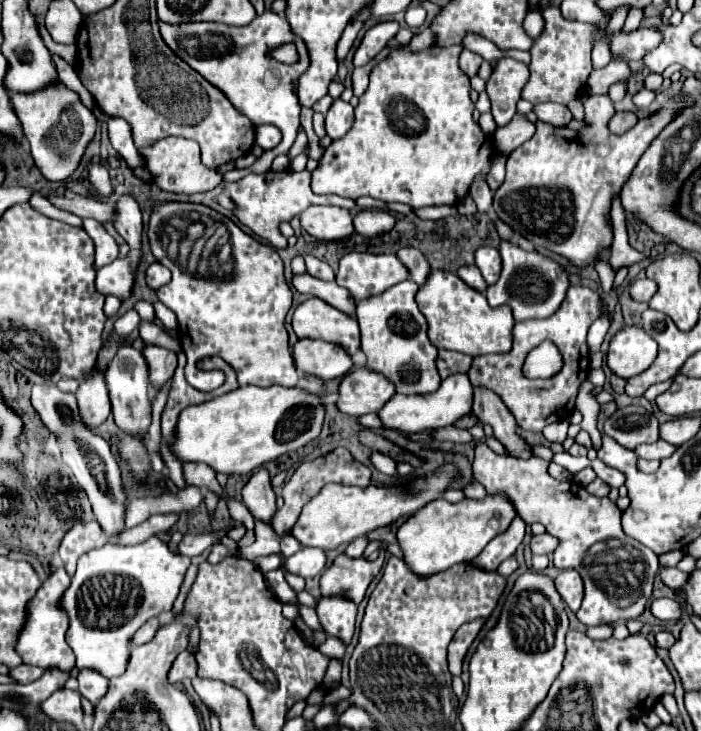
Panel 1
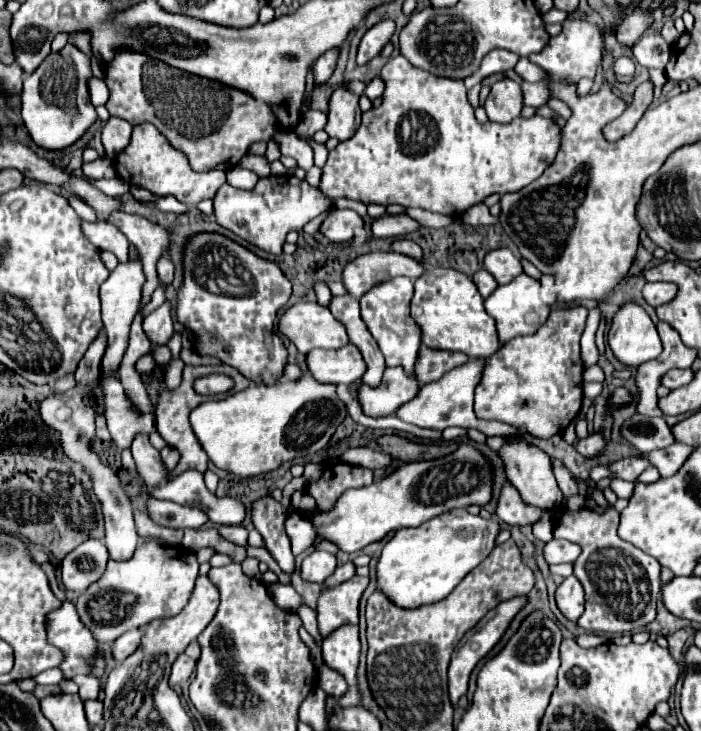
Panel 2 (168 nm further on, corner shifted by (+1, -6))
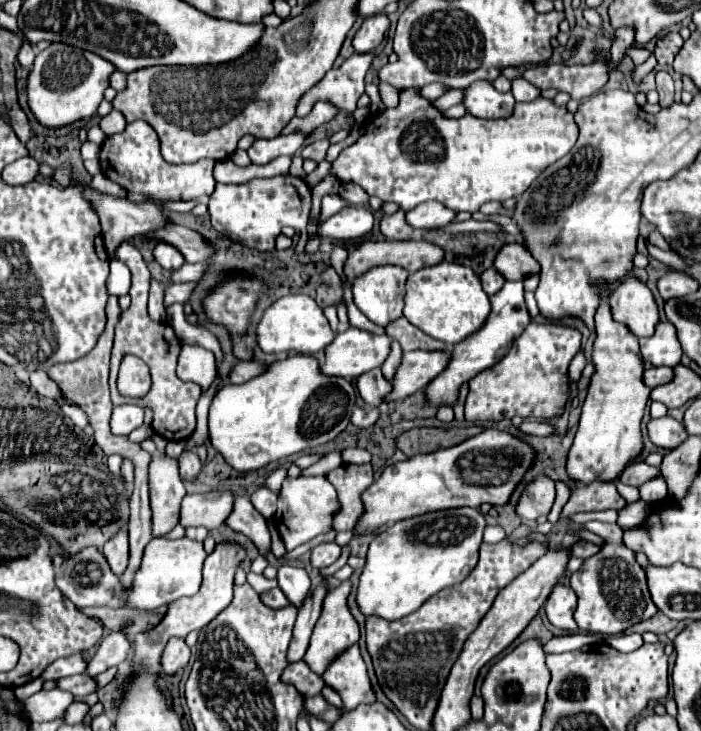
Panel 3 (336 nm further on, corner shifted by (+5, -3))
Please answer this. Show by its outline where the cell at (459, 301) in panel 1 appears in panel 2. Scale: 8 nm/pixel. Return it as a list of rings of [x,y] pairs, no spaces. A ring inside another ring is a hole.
[[[452,268],[428,270],[414,282],[412,318],[422,328],[422,342],[432,350],[464,352],[470,358],[488,358],[500,350],[494,318],[486,314],[474,282]]]

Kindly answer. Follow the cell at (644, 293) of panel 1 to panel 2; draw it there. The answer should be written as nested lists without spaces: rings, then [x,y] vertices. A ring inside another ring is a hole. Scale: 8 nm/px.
[[[648,282],[642,290],[642,296],[650,306],[656,308],[660,304],[670,302],[676,296],[676,286],[668,282]]]

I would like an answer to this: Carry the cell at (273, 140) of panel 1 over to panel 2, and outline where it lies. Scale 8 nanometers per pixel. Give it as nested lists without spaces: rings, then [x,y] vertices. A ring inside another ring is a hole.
[[[278,130],[276,136],[272,136],[272,140],[278,144],[282,156],[290,156],[298,162],[298,168],[302,168],[306,172],[312,168],[312,164],[314,164],[312,148],[304,140],[300,140],[294,132]]]

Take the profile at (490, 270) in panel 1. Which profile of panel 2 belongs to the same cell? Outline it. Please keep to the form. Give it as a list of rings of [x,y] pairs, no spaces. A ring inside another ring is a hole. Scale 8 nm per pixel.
[[[508,248],[490,250],[484,258],[484,268],[498,280],[498,284],[508,284],[522,272],[520,260]]]

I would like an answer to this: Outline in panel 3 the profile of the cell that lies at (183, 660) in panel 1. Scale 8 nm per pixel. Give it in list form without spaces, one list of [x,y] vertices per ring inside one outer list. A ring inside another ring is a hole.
[[[172,637],[162,653],[162,671],[166,675],[174,675],[180,667],[184,667],[190,659],[190,647],[186,645],[184,637]]]

